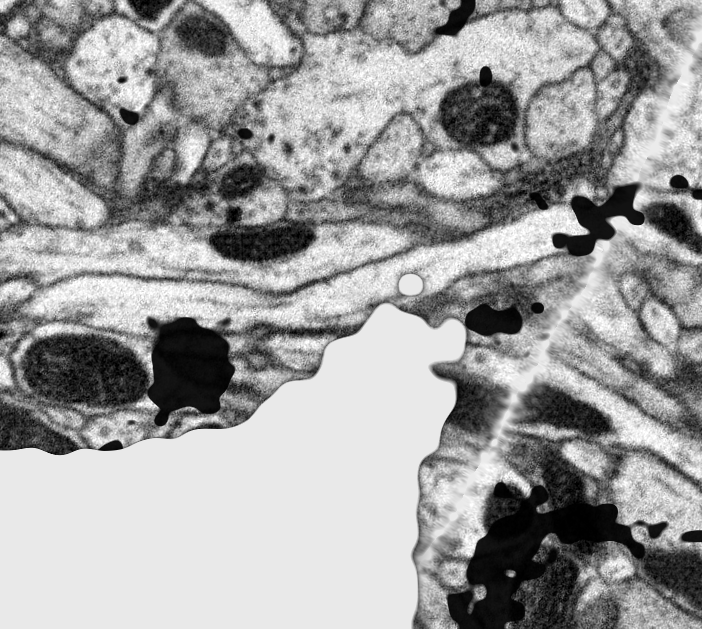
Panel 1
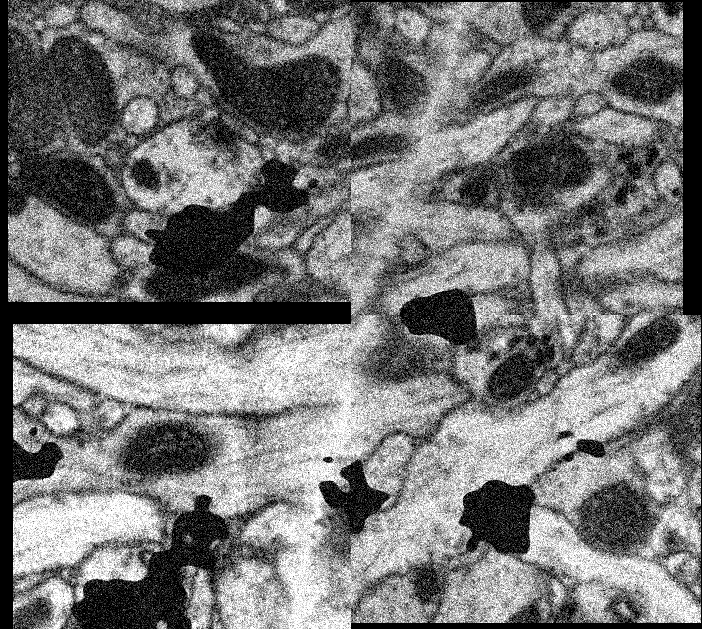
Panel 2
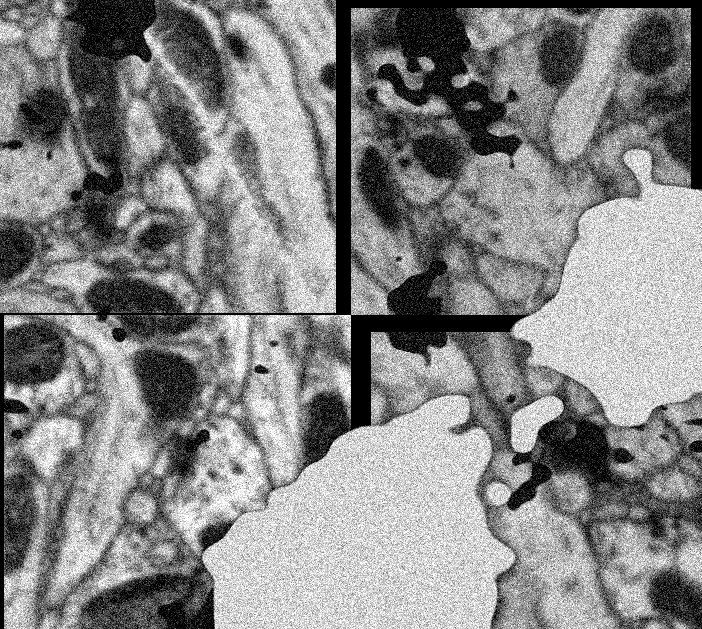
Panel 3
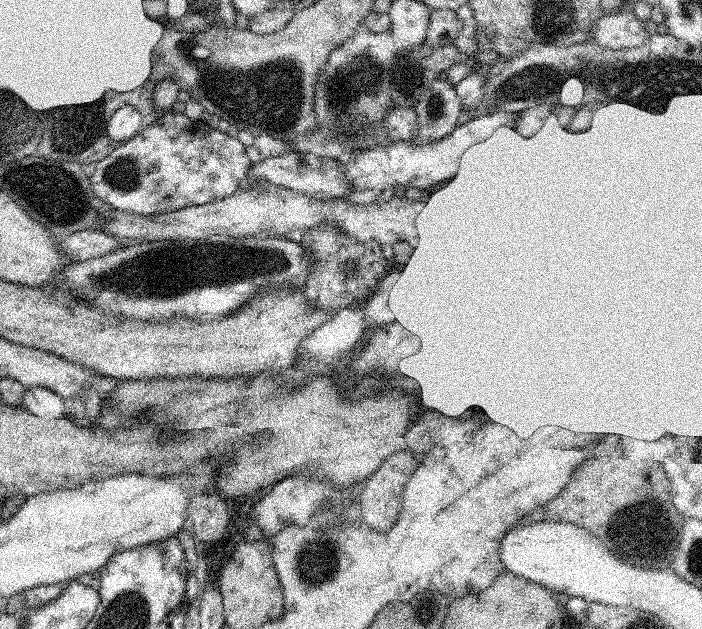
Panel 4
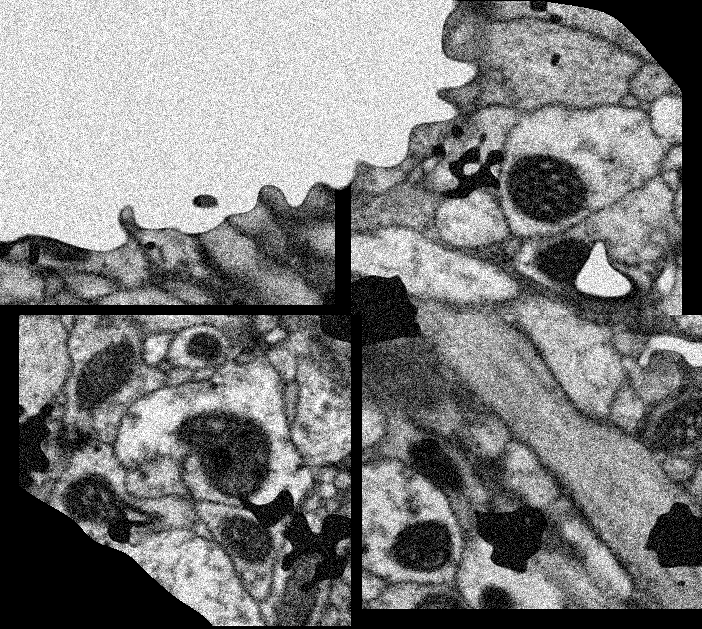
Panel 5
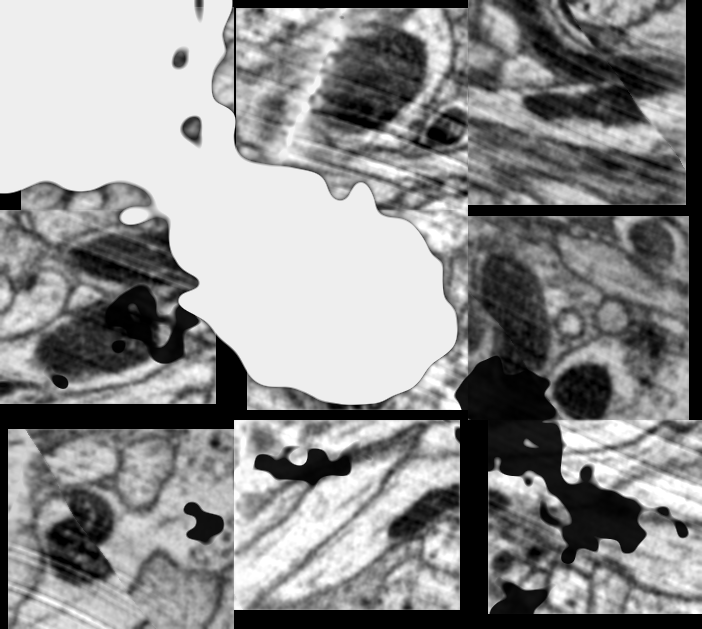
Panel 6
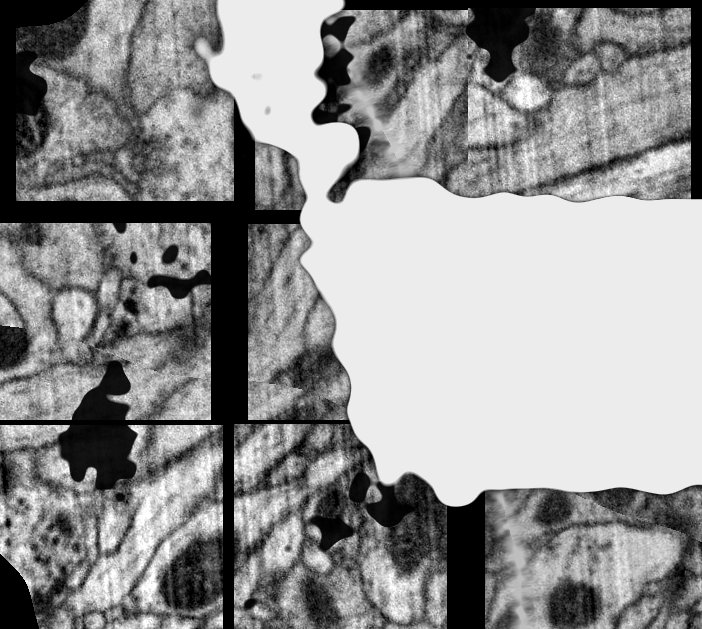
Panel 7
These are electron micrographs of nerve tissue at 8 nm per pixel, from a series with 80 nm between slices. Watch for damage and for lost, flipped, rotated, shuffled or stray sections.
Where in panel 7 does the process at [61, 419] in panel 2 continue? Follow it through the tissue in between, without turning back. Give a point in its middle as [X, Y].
[529, 93]

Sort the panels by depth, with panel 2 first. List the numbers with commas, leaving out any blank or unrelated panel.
2, 4, 3, 1, 6, 7, 5

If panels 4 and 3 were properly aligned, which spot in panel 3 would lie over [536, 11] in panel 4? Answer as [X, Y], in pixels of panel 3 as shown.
[34, 145]

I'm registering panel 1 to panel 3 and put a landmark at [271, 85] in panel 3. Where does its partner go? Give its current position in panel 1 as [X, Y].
[132, 301]

